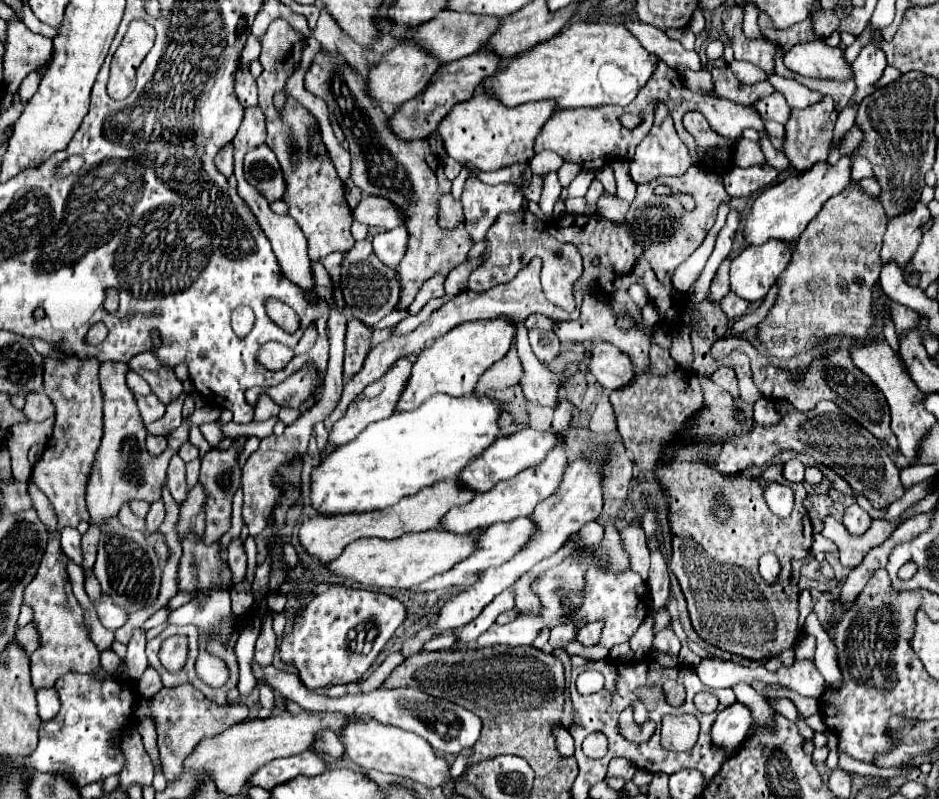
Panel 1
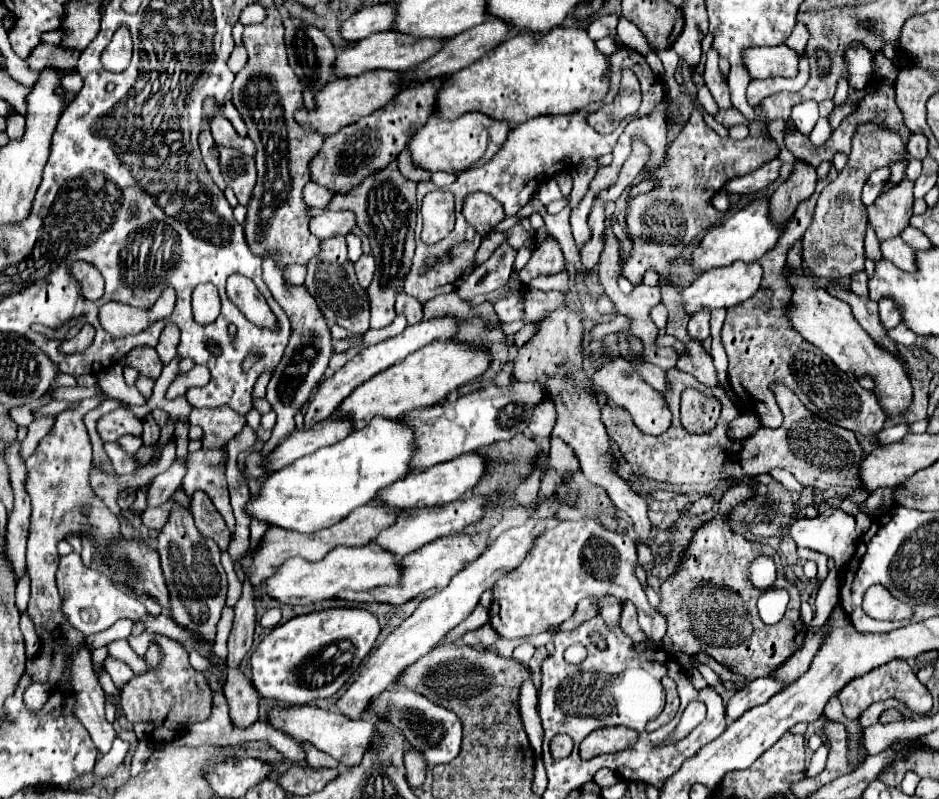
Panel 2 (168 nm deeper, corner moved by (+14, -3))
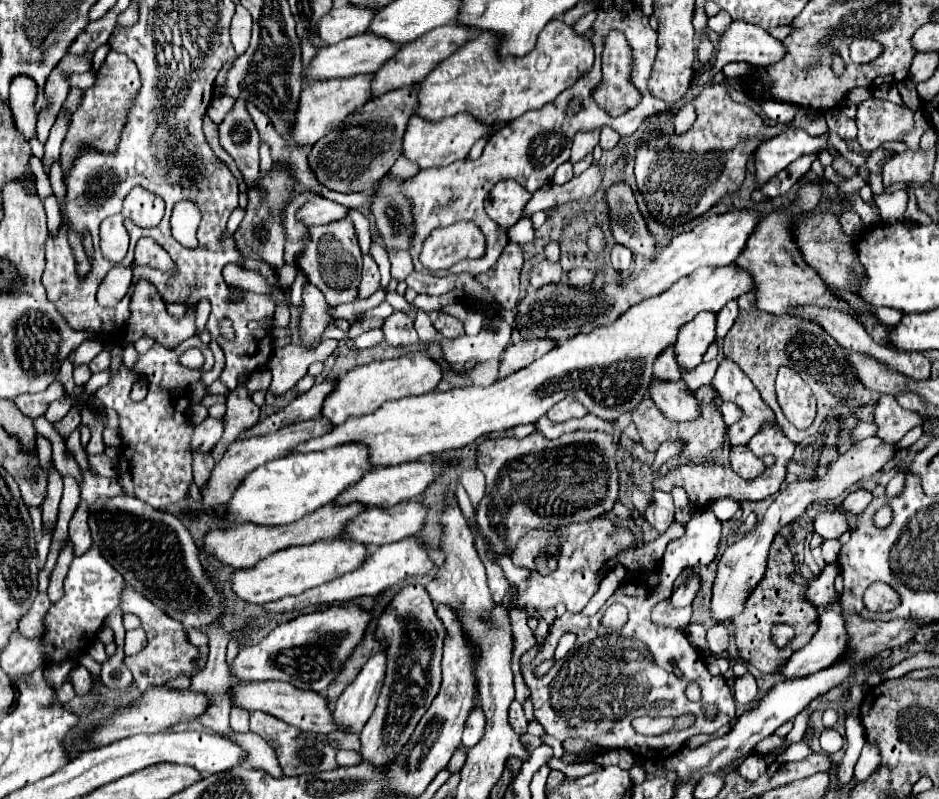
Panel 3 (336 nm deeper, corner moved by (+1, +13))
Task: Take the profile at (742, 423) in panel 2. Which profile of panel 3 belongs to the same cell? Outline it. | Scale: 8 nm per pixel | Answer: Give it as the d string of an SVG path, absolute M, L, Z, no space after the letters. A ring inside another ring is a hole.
M723 402L721 406L722 416L724 422L726 422L726 426L730 426L730 424L734 424L736 420L740 420L740 408L734 402Z

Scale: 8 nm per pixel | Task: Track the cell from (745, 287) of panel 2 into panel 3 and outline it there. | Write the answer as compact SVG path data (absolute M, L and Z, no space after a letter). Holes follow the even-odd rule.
M734 264L722 266L722 268L698 268L690 276L678 280L674 286L670 286L666 292L648 298L636 306L632 306L622 318L618 318L610 326L602 326L592 330L590 334L578 334L570 340L562 340L556 344L548 354L532 362L530 366L510 374L504 380L494 382L488 388L480 386L464 386L464 388L454 388L450 392L428 392L422 396L408 396L400 400L392 400L382 404L372 414L366 416L350 416L340 426L334 426L330 434L320 436L318 440L308 440L306 444L298 444L294 452L320 452L326 448L342 446L348 442L358 442L368 446L370 452L370 464L376 466L396 466L402 462L414 462L428 458L430 454L440 454L444 450L456 450L466 444L472 444L476 438L482 434L494 432L494 430L510 430L518 424L532 424L540 416L544 416L556 402L560 402L564 396L574 396L582 388L582 404L586 410L606 422L616 422L620 414L632 412L646 396L648 388L652 384L652 366L654 360L676 342L678 328L690 320L696 318L700 312L712 312L718 314L726 302L736 300L738 296L746 294L750 290L750 274L736 268Z

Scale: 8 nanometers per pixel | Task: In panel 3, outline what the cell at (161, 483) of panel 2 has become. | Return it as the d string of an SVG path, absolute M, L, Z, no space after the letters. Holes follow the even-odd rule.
M206 418L202 424L196 426L194 438L192 438L192 450L210 452L214 444L222 438L222 418Z

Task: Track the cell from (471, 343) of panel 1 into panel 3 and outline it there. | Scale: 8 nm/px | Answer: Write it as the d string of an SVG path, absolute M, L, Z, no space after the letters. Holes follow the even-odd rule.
M414 352L414 354L400 356L396 360L372 362L368 366L352 368L350 372L336 378L334 392L330 392L330 396L326 396L326 400L324 400L322 416L328 418L330 424L338 426L348 416L370 414L388 400L426 394L438 386L440 376L442 376L442 366L438 366L434 360L430 360L424 352Z

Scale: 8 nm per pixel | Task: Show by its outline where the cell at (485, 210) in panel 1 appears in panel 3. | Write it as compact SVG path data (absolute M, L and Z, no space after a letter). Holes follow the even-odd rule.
M502 180L490 190L486 198L486 212L502 228L510 228L522 218L530 198L532 194L526 192L518 182Z

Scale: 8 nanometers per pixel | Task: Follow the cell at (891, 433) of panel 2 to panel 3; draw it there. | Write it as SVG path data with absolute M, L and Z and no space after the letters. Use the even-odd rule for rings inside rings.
M858 422L856 428L852 430L852 442L860 442L868 436L876 434L876 424L866 424L866 422Z

